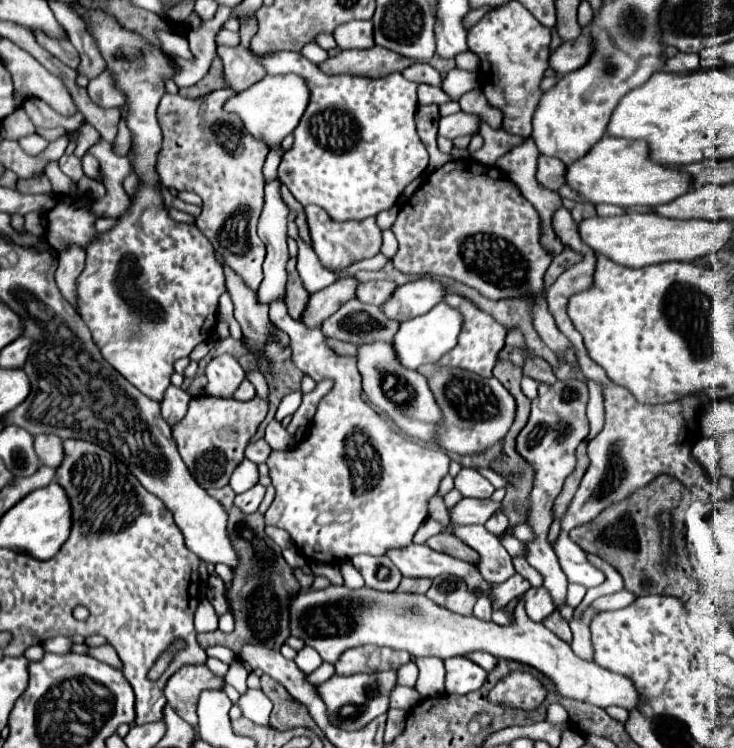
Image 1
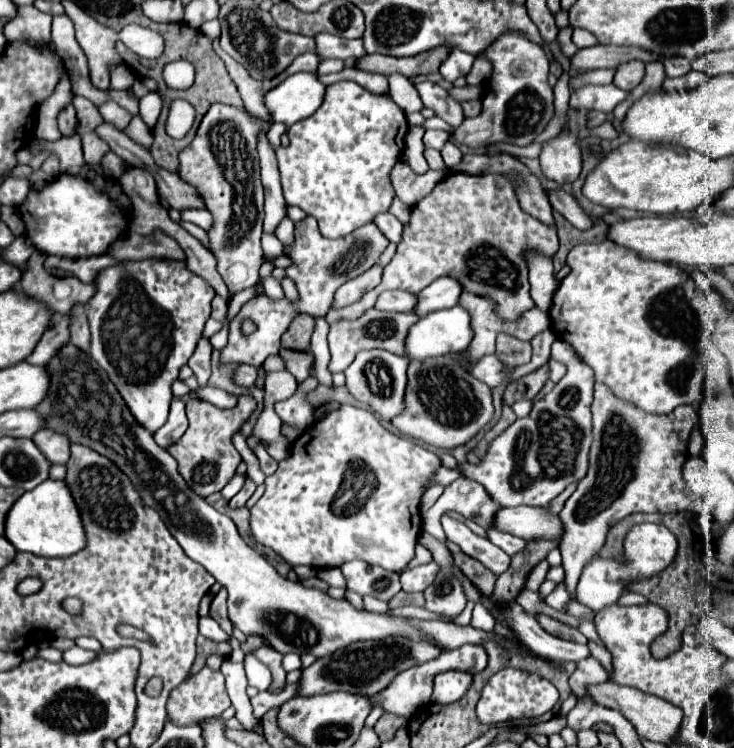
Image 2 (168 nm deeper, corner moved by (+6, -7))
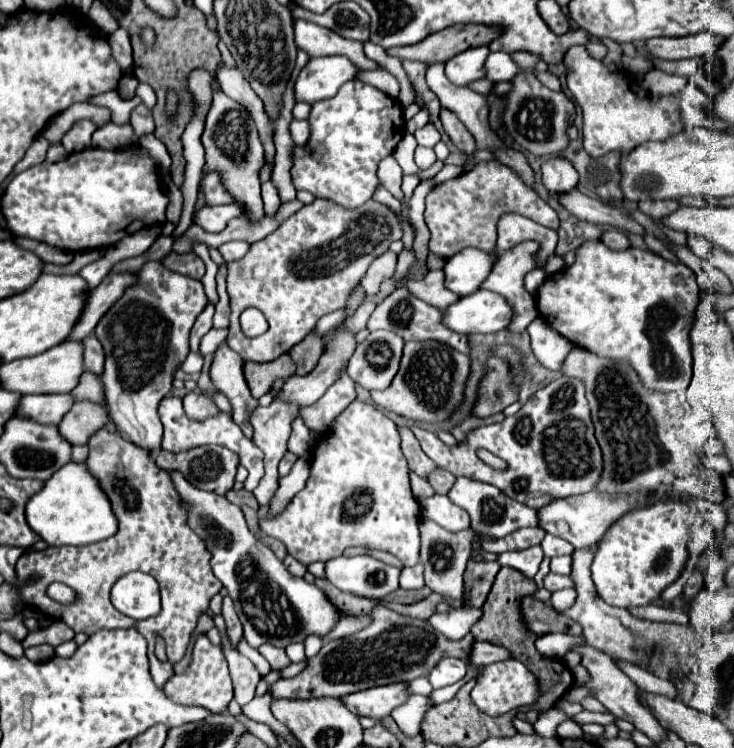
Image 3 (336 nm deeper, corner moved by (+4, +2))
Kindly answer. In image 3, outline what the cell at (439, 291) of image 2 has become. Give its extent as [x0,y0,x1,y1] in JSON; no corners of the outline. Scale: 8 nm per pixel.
[445,247,497,295]

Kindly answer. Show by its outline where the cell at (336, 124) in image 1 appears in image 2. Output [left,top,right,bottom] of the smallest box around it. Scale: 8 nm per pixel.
[277,80,409,238]

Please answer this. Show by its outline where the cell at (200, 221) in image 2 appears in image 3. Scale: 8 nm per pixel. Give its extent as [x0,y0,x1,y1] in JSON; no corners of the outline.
[195,205,241,233]

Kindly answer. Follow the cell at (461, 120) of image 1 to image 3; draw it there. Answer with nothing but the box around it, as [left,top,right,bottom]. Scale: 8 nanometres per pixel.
[413,123,441,147]

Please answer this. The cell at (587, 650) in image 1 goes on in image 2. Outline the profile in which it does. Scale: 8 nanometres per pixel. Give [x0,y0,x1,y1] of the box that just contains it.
[569,656,609,696]

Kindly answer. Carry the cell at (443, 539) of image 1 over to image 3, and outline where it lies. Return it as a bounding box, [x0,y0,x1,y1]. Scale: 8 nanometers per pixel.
[465,561,501,607]

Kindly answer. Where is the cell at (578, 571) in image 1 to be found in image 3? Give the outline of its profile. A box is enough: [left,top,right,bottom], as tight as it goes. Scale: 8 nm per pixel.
[591,501,693,609]

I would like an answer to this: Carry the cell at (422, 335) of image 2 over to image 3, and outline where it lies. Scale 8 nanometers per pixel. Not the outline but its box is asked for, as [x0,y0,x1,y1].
[443,289,513,333]

